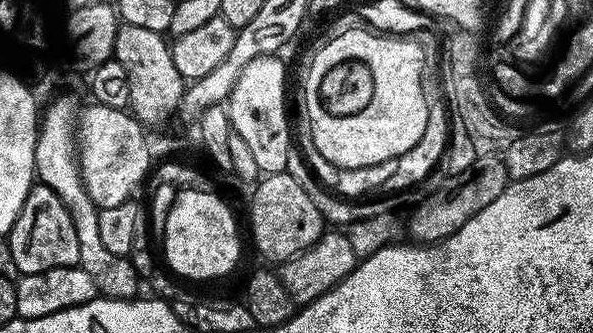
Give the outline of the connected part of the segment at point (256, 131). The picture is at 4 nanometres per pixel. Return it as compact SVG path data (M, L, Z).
M276 55L272 56L261 56L257 60L252 60L252 62L245 67L243 74L235 82L233 87L233 93L230 94L227 101L227 111L229 113L229 121L233 123L233 131L237 133L238 136L243 138L249 146L251 146L251 151L255 156L256 162L262 173L268 174L270 172L283 172L290 167L289 165L289 120L285 117L285 64Z

